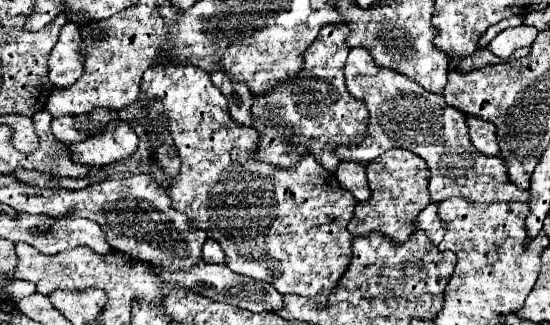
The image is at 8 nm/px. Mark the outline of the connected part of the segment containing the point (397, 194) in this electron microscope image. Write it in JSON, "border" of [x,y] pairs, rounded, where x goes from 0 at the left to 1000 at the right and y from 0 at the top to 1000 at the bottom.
{"border":[[[715,458],[678,489],[667,508],[675,606],[667,618],[649,625],[645,662],[631,692],[635,717],[664,723],[675,711],[693,711],[707,723],[715,742],[736,742],[755,711],[758,662],[784,625],[784,606],[776,588],[780,545],[784,532],[776,502],[762,477],[736,458]]]}

